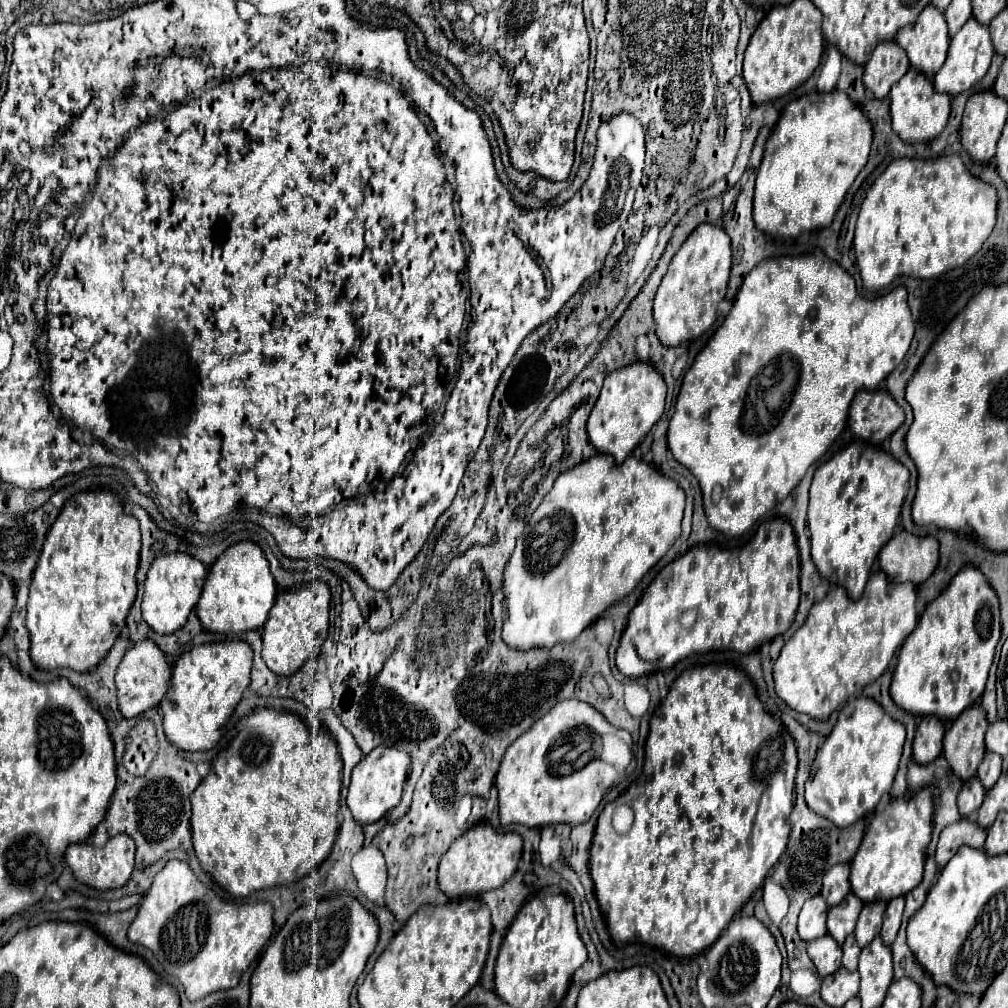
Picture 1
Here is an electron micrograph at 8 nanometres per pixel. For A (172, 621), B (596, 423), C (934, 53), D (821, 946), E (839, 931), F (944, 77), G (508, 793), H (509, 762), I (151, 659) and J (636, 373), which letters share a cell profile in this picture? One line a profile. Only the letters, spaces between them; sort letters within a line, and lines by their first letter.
A
B J
C
D
E
F
G H
I

